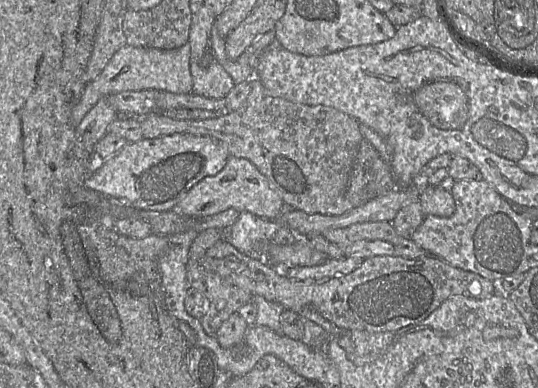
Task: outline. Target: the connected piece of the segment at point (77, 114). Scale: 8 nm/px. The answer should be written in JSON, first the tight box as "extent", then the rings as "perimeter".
{"extent":[72,44,192,127],"perimeter":[[[190,44],[173,50],[124,46],[117,51],[101,74],[86,85],[82,97],[72,110],[72,123],[77,127],[86,114],[103,98],[123,91],[165,91],[189,94],[192,91],[190,72]]]}

